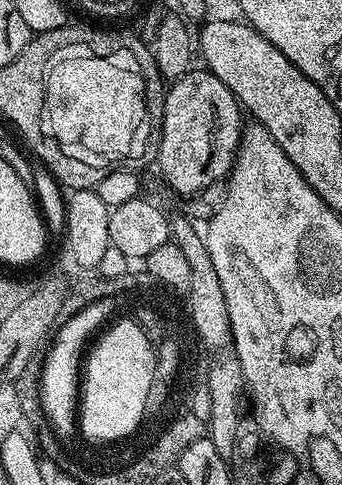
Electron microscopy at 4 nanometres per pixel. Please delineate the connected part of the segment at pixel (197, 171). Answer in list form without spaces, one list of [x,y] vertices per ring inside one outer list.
[[[192,67],[181,77],[173,80],[168,85],[169,89],[164,93],[164,114],[160,117],[160,169],[164,172],[164,177],[168,180],[168,185],[176,193],[181,193],[181,198],[187,199],[193,193],[200,193],[210,183],[227,178],[232,172],[232,164],[236,162],[236,152],[240,146],[240,134],[242,132],[242,124],[240,125],[240,117],[242,118],[242,106],[236,97],[230,91],[230,87],[226,87],[226,83],[222,83],[222,79],[218,79],[213,73],[208,72],[207,68]]]

